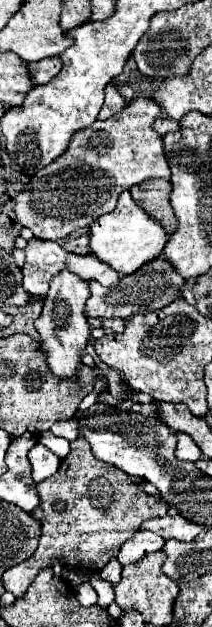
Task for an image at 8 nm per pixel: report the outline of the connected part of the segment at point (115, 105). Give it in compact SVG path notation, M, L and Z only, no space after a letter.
M109 85L105 91L107 91L107 93L105 93L105 105L103 105L101 113L99 113L99 119L101 119L101 121L117 115L117 113L127 105L127 101L119 95L119 91L117 91L115 85Z

